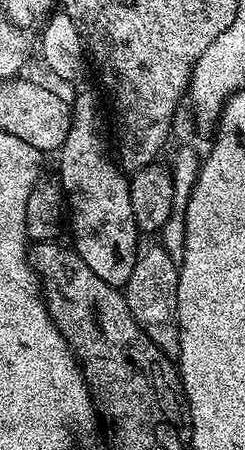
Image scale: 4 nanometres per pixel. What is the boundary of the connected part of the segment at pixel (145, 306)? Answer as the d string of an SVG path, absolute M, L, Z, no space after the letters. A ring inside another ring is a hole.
M148 248L139 253L136 265L122 291L130 306L130 314L142 330L162 351L173 358L180 354L180 323L178 322L178 282L180 270L177 257L164 248Z

